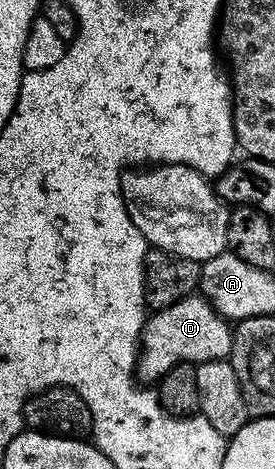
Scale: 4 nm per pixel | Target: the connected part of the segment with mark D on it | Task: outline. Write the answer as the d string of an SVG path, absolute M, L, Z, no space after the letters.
M201 294L185 296L172 306L157 309L147 319L146 326L142 329L138 372L143 381L158 382L177 364L197 366L213 360L227 359L233 341L231 321L225 320L205 296Z

